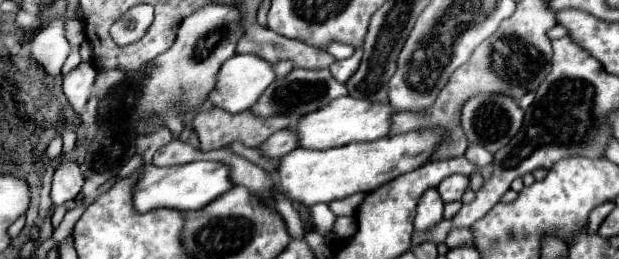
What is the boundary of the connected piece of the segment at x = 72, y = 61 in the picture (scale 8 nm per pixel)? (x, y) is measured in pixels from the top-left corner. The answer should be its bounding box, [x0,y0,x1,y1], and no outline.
[61,49,81,77]

